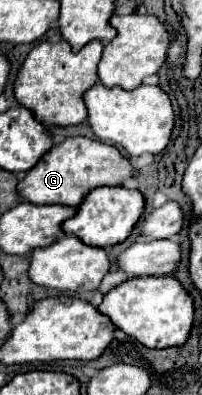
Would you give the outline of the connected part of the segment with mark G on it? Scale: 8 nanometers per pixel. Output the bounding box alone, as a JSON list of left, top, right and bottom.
[19,137,135,207]

